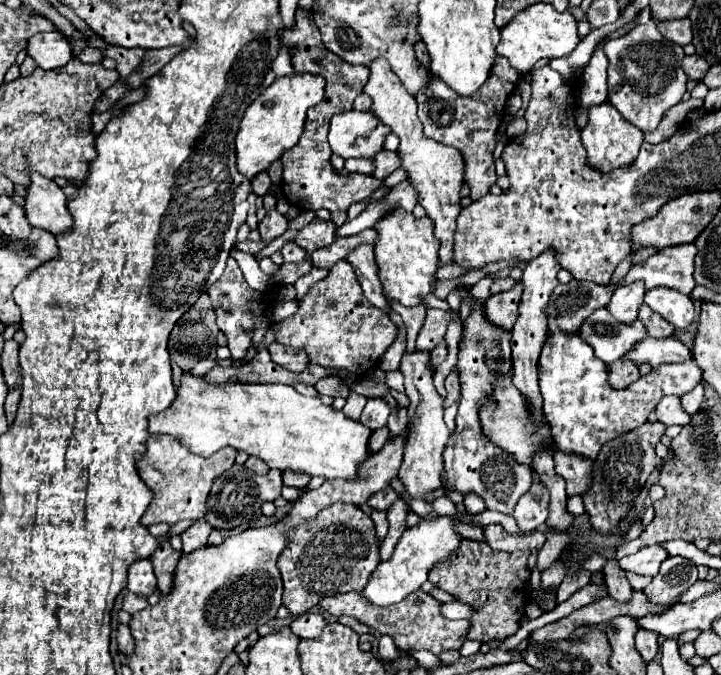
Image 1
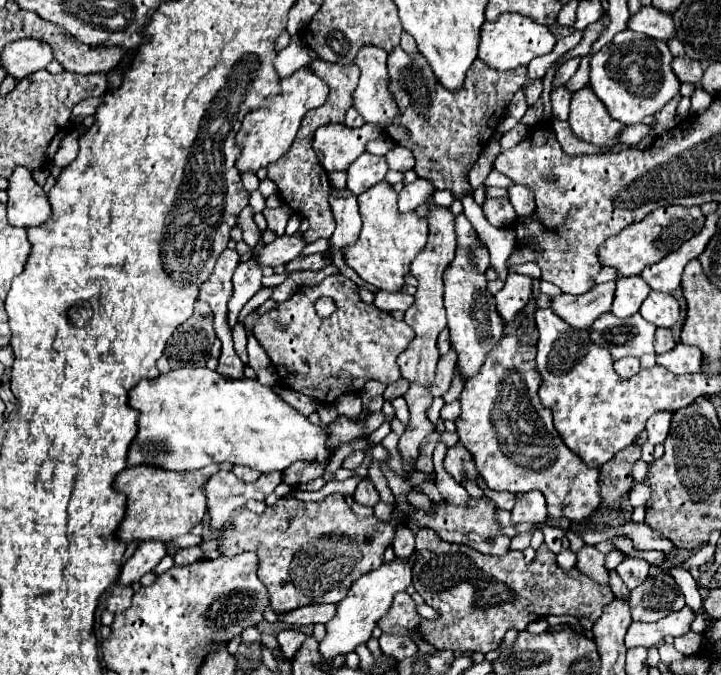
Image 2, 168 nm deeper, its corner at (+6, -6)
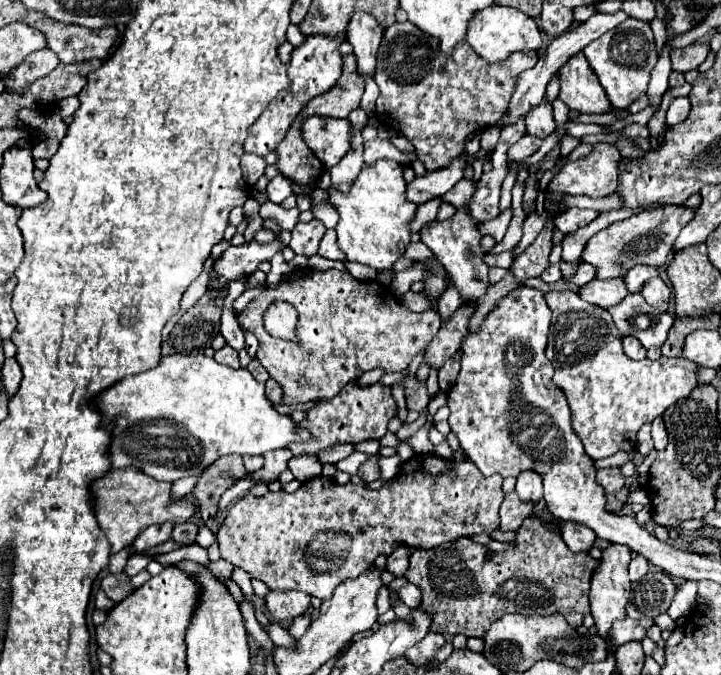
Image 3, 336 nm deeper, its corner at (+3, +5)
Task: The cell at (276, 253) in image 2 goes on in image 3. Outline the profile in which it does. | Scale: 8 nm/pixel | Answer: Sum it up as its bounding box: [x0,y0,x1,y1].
[208,240,284,290]

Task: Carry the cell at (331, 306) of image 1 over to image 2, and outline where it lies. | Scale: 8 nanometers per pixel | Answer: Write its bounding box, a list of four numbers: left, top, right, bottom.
[253,273,413,403]

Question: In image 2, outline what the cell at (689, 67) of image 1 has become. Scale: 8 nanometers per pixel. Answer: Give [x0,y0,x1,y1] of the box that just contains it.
[671,57,703,83]

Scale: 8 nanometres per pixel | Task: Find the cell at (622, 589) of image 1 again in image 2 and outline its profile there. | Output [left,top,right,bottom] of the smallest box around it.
[577,545,609,585]

